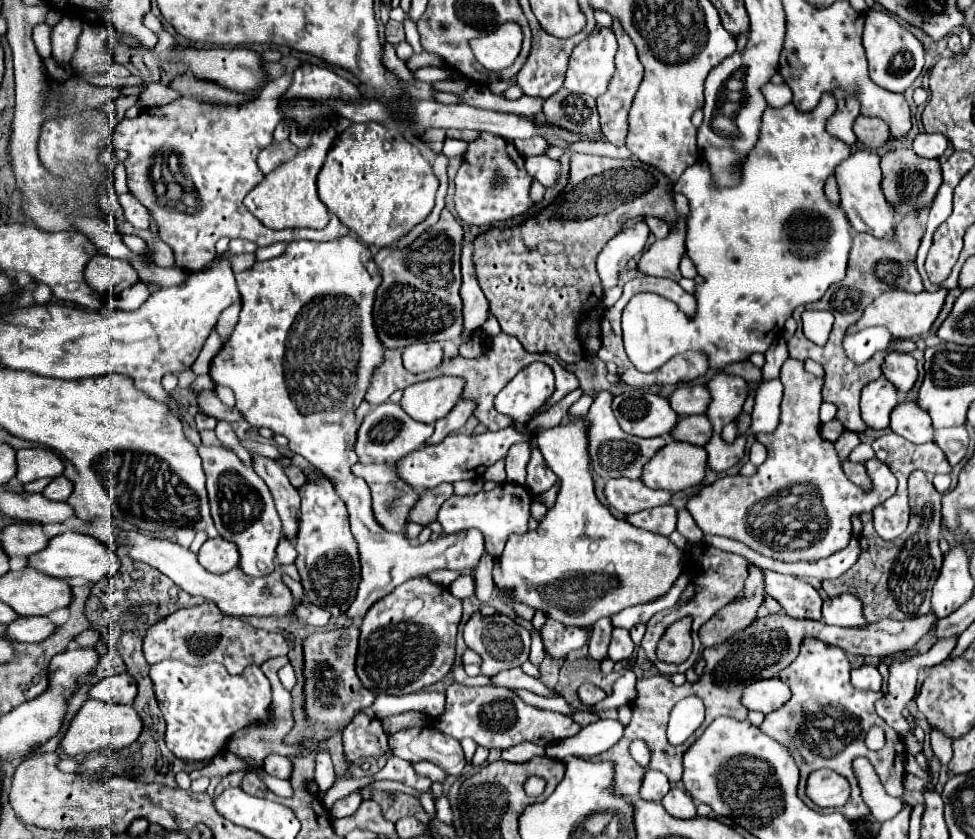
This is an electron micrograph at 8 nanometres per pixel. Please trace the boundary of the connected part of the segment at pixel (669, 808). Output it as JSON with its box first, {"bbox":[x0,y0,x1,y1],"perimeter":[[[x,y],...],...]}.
{"bbox":[662,788,696,818],"perimeter":[[[672,788],[664,798],[662,798],[662,806],[666,808],[666,812],[674,818],[694,818],[696,816],[696,804],[690,798],[690,794],[686,794],[684,790]]]}

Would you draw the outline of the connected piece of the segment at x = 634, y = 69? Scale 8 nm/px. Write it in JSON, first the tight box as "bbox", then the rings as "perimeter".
{"bbox":[596,22,642,146],"perimeter":[[[614,22],[612,24],[612,32],[616,34],[616,40],[618,40],[618,52],[616,52],[616,70],[614,70],[614,76],[612,76],[612,82],[608,84],[608,90],[604,96],[596,98],[596,104],[598,104],[598,114],[600,114],[600,124],[602,124],[602,132],[606,136],[608,142],[616,144],[616,146],[624,146],[624,140],[626,140],[626,126],[628,126],[628,110],[630,110],[630,104],[634,100],[634,94],[642,82],[642,64],[636,56],[636,48],[632,44],[632,40],[628,38],[628,34],[624,32],[624,28],[620,26],[620,22]]]}

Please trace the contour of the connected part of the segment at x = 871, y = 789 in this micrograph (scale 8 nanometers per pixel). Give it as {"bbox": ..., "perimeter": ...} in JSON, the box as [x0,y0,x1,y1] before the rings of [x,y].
{"bbox":[854,758,904,822],"perimeter":[[[856,758],[854,772],[862,788],[862,798],[878,822],[886,822],[894,818],[904,808],[904,798],[892,798],[886,794],[886,790],[880,786],[880,780],[876,778],[876,772],[868,764],[868,760]]]}

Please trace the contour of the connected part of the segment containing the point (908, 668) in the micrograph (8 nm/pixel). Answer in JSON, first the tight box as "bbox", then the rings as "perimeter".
{"bbox":[876,640,956,739],"perimeter":[[[940,640],[928,652],[916,654],[912,658],[894,658],[888,666],[888,694],[876,702],[880,718],[892,726],[903,739],[910,730],[909,722],[902,716],[906,704],[916,696],[918,668],[924,664],[938,664],[938,656],[948,656],[956,646],[956,640]]]}

